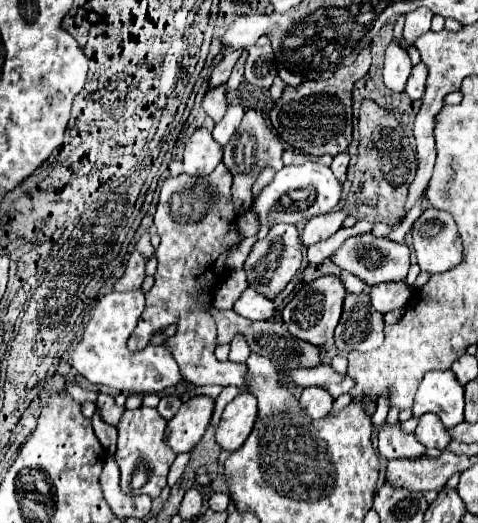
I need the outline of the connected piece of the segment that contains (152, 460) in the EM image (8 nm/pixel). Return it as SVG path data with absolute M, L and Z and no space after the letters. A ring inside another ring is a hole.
M141 406L137 410L127 410L123 414L123 418L117 426L119 440L117 440L117 452L115 454L117 454L117 464L121 468L121 490L125 494L137 494L131 480L139 468L143 468L143 474L147 476L143 490L147 490L147 486L151 486L147 490L147 494L155 494L155 498L157 498L161 494L161 490L167 486L167 472L175 460L175 454L169 452L169 446L165 446L165 442L163 442L165 426L167 426L167 420L155 408Z

